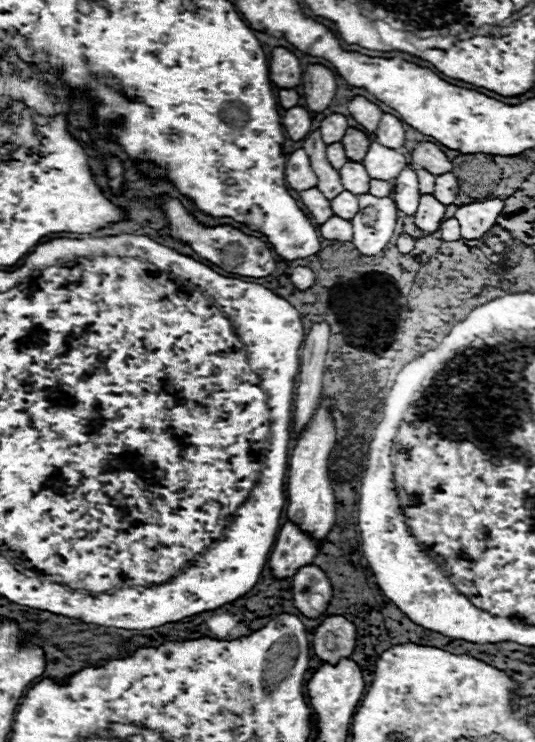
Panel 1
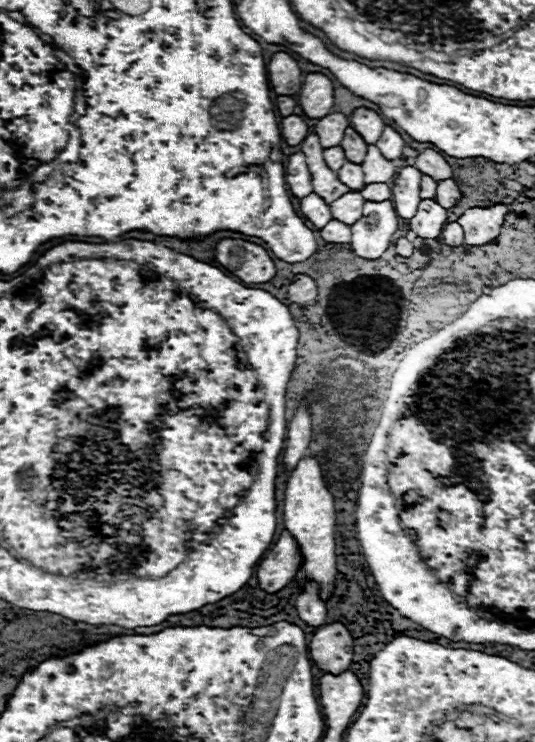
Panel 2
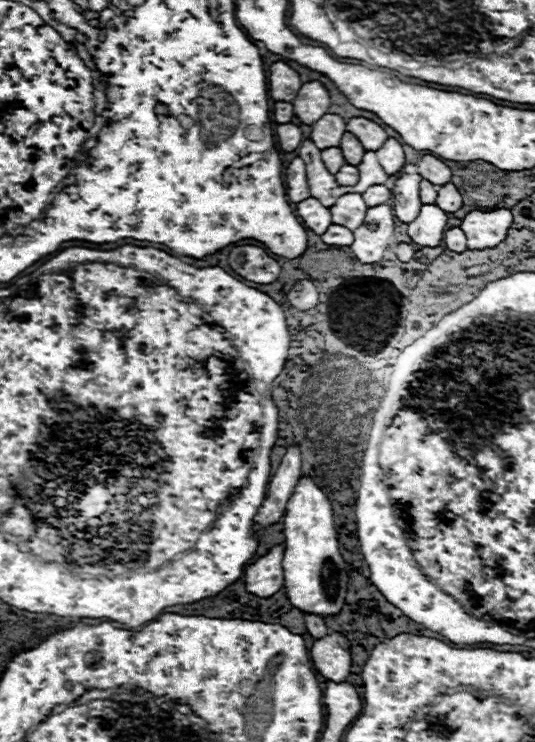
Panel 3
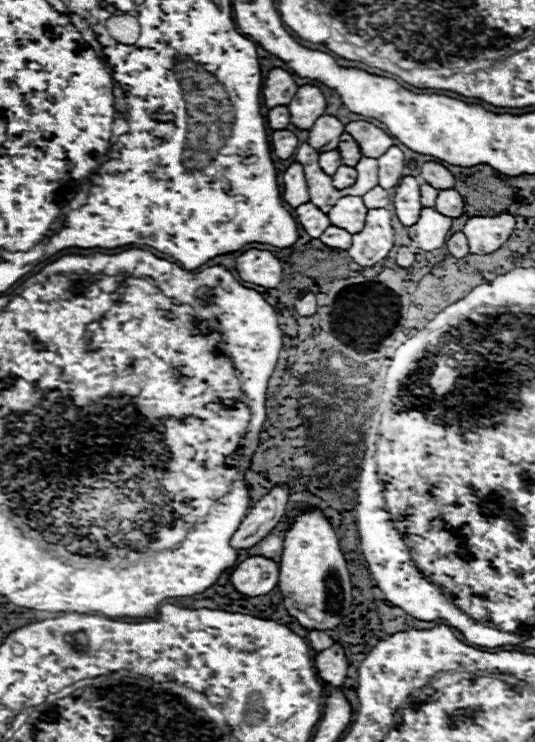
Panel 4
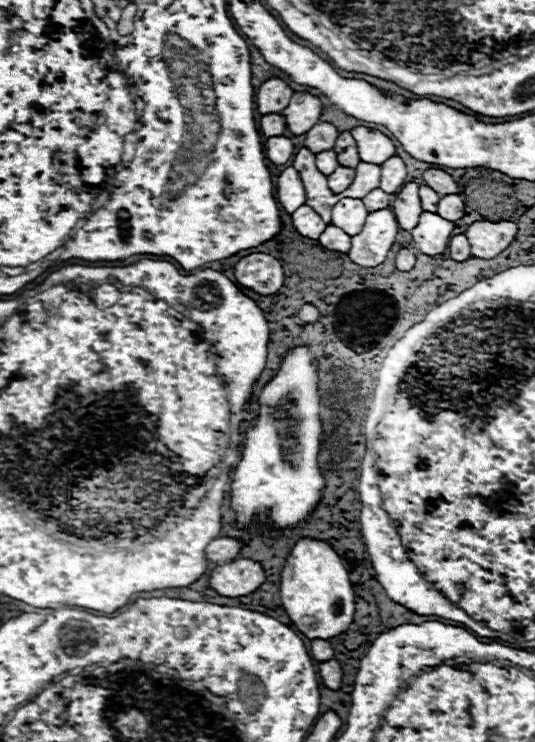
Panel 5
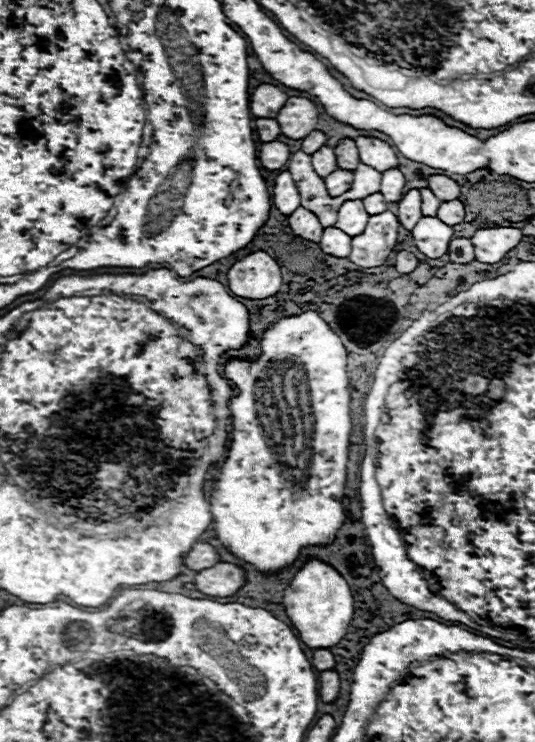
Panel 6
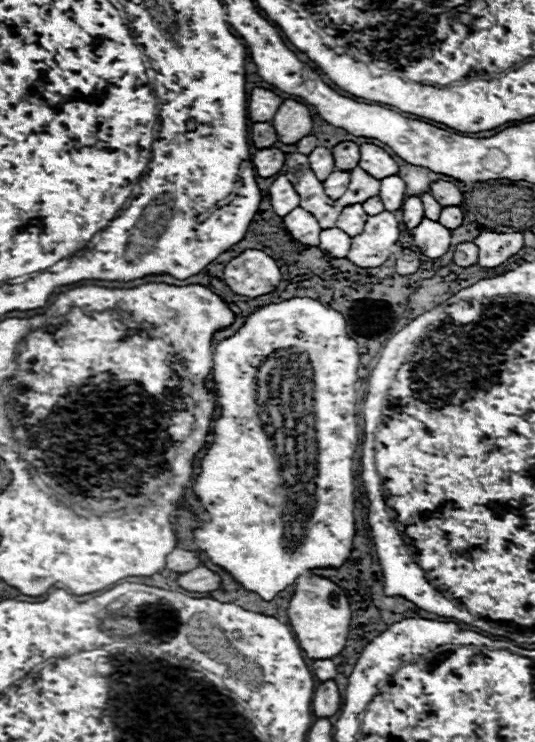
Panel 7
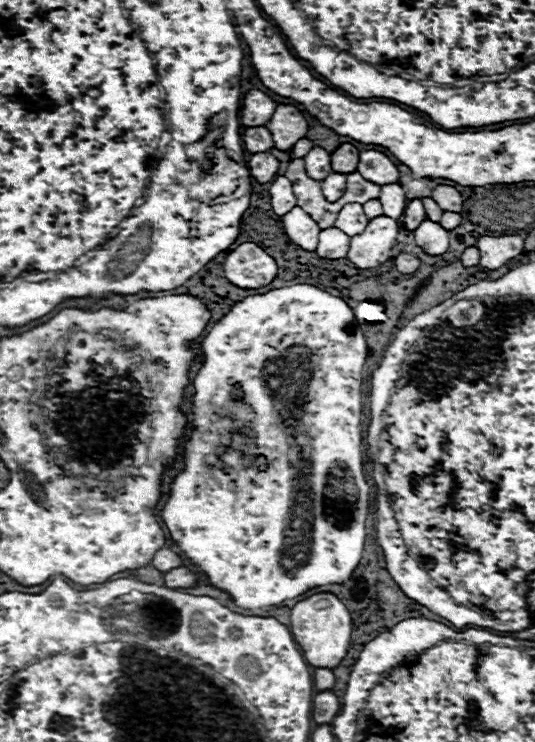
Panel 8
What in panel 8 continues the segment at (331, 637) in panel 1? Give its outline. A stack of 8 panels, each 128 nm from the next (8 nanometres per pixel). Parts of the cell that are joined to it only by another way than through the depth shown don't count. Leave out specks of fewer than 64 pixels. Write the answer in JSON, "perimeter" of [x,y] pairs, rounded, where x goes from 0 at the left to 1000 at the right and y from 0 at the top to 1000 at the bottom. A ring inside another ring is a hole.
{"perimeter":[[[606,930],[587,938],[583,970],[591,976],[621,976],[632,960],[636,960],[636,943],[621,930]]]}

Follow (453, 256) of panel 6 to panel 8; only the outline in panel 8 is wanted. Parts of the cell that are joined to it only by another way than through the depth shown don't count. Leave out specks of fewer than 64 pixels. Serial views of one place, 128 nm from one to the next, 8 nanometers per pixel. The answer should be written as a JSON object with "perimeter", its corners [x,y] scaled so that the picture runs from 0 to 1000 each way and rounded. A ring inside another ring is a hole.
{"perimeter":[[[875,332],[875,334],[864,340],[864,345],[860,345],[860,353],[864,353],[867,358],[890,358],[893,350],[897,350],[897,345],[893,345],[893,334],[890,334],[890,332]]]}

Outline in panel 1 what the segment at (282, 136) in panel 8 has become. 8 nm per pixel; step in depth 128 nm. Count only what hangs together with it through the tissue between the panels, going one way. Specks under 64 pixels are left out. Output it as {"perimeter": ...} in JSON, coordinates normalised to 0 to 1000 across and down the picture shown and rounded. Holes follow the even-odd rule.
{"perimeter":[[[579,86],[564,102],[564,121],[572,146],[579,151],[606,151],[628,127],[628,102],[602,86]]]}

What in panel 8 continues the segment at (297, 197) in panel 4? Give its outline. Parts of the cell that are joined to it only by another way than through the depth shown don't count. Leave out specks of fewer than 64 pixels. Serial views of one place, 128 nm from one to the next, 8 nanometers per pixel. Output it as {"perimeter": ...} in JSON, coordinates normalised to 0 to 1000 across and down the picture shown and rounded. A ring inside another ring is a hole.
{"perimeter":[[[520,237],[505,251],[505,267],[508,267],[508,283],[520,291],[531,291],[553,278],[553,264],[546,259],[546,245],[535,237]]]}

